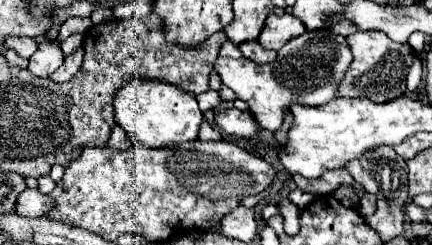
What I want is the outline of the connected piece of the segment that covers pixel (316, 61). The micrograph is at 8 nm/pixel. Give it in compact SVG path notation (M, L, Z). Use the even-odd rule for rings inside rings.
M306 31L304 35L290 39L278 51L276 61L270 65L258 65L246 57L218 57L214 69L220 75L222 83L230 87L238 95L238 99L250 105L256 123L264 129L276 131L284 119L284 111L292 101L302 105L324 105L332 101L338 83L350 67L350 61L352 53L342 35L332 37L332 33L328 31ZM320 81L328 81L324 87L320 87L320 91L304 91L306 87L314 87Z

